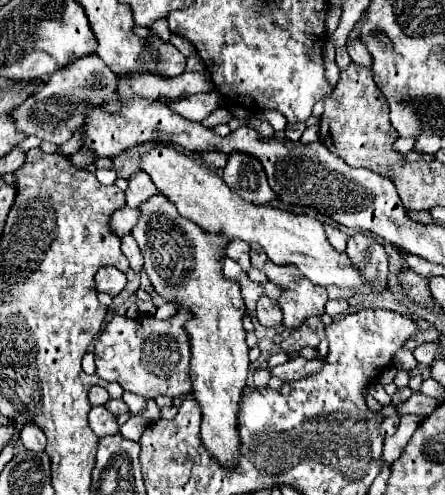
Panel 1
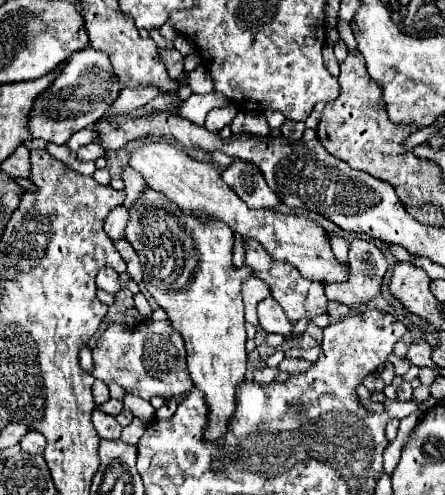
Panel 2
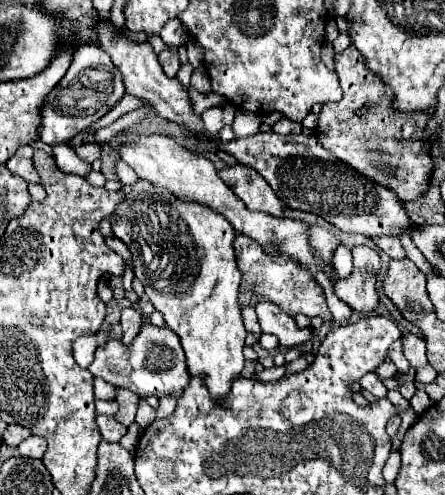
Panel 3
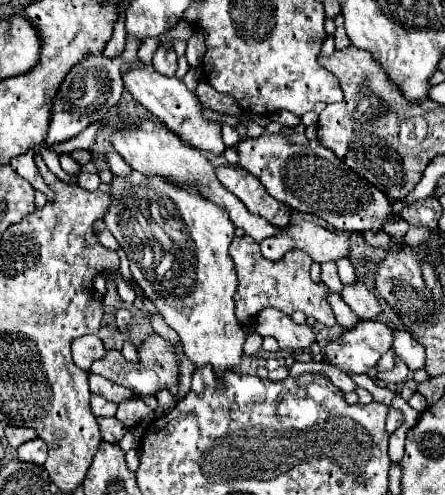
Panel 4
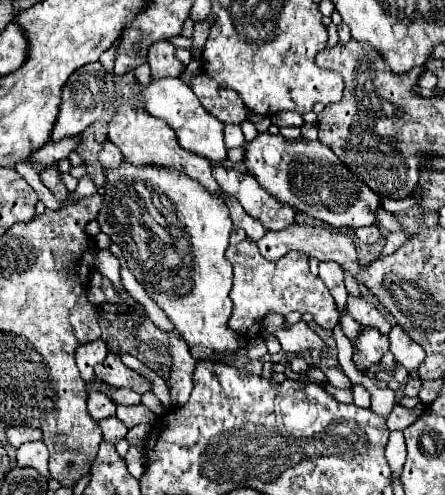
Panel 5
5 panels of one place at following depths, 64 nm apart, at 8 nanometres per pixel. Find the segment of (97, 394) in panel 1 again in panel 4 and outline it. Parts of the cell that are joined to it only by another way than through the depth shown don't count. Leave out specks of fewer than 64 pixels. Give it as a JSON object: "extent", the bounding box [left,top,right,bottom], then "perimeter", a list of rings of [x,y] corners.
{"extent":[90,374,134,402],"perimeter":[[[90,374],[90,390],[106,400],[112,400],[112,402],[120,402],[124,398],[132,398],[134,392],[130,392],[128,388],[122,388],[122,386],[116,386],[112,384],[110,380],[98,376],[98,374]]]}

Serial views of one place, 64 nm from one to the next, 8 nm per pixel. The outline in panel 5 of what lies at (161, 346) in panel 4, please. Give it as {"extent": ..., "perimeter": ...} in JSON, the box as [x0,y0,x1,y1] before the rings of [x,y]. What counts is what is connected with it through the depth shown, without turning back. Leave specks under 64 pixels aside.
{"extent":[94,354,150,394],"perimeter":[[[108,354],[104,358],[104,362],[96,364],[94,368],[96,376],[102,378],[106,384],[112,384],[112,386],[122,386],[122,388],[130,388],[138,394],[146,394],[150,392],[150,380],[146,376],[142,376],[140,372],[128,368],[118,354]]]}

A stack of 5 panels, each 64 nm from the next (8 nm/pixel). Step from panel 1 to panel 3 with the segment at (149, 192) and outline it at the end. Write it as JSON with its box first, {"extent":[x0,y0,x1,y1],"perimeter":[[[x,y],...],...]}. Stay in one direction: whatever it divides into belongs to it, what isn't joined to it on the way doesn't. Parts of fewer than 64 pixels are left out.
{"extent":[116,160,136,184],"perimeter":[[[118,160],[116,162],[116,174],[118,174],[118,180],[122,182],[122,184],[136,184],[136,172],[126,164],[126,162],[122,162],[122,160]]]}

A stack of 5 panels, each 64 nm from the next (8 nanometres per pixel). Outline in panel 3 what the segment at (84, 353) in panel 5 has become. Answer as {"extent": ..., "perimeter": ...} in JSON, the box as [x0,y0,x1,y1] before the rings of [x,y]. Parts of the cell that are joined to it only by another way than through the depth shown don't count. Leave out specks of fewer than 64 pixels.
{"extent":[74,336,96,368],"perimeter":[[[84,336],[84,338],[78,338],[74,342],[74,360],[80,368],[88,368],[92,364],[92,358],[94,358],[94,350],[96,350],[96,340],[94,336]]]}

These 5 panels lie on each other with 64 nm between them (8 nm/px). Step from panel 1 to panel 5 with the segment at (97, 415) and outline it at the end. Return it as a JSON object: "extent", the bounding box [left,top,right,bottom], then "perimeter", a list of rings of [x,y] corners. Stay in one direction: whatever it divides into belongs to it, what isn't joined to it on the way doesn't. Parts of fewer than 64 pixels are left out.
{"extent":[98,416,128,444],"perimeter":[[[116,416],[104,418],[104,420],[100,420],[98,424],[100,424],[100,428],[102,428],[104,440],[106,440],[106,442],[112,442],[112,444],[120,442],[120,440],[126,436],[126,432],[128,432],[128,428],[126,428]]]}

